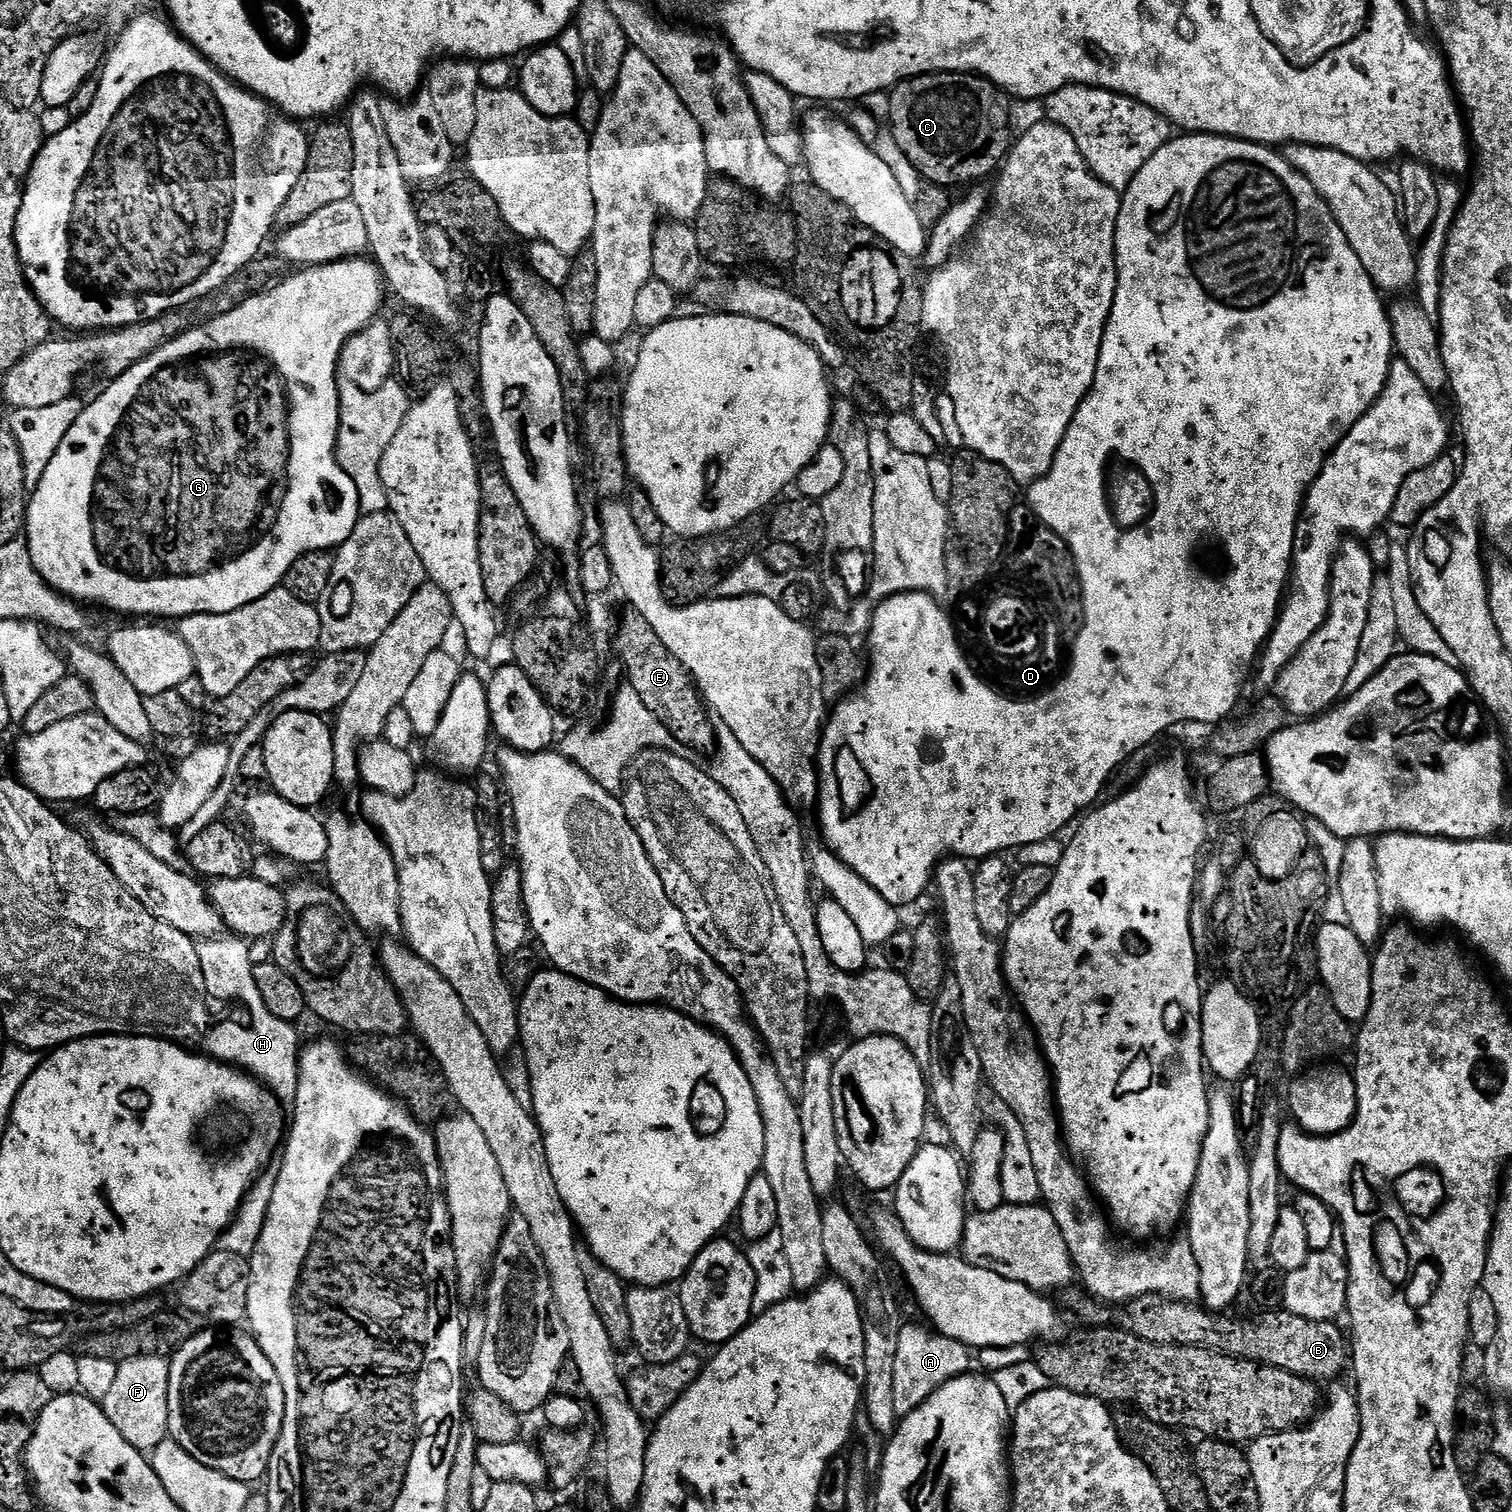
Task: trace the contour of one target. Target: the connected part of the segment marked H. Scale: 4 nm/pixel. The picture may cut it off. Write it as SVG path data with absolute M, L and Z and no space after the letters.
M224 934L219 938L204 938L196 945L202 972L206 978L209 997L220 1000L241 1000L248 1007L244 1024L228 1020L208 1029L202 1041L203 1051L211 1059L233 1065L247 1075L256 1077L281 1105L295 1105L296 1091L300 1081L300 1053L302 1043L293 1025L282 1018L274 1018L258 994L258 982L254 982L254 965L266 964L272 960L272 940L249 941Z

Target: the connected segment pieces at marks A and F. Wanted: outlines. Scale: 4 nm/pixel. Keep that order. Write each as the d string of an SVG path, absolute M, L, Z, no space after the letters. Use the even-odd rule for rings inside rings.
M912 1322L905 1323L902 1334L898 1334L898 1355L894 1361L894 1410L897 1417L903 1418L918 1410L926 1398L954 1378L969 1375L973 1371L972 1364L974 1368L969 1345L932 1330L927 1332Z
M162 1356L154 1358L130 1358L118 1365L118 1378L110 1386L110 1394L102 1402L106 1418L138 1451L148 1454L157 1448L168 1434L168 1379L169 1361Z

